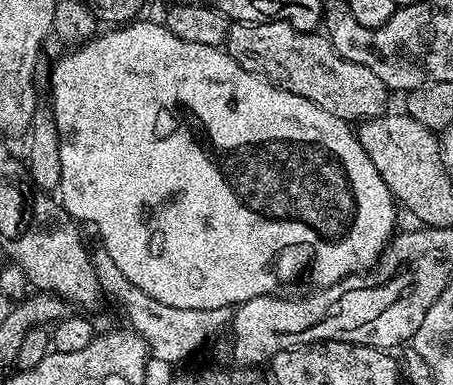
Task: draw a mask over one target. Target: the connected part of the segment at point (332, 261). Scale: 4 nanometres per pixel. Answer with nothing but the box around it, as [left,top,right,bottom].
[49,18,398,310]

